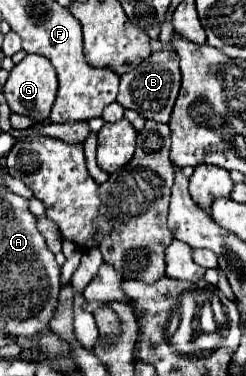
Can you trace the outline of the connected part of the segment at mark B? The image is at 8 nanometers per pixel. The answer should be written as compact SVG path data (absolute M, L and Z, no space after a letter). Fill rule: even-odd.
M161 50L147 56L139 66L135 66L131 72L125 72L121 76L117 102L123 108L131 108L139 112L143 118L151 118L155 122L167 124L171 116L171 108L175 104L175 98L179 94L181 86L181 70L179 70L179 54L175 50Z

